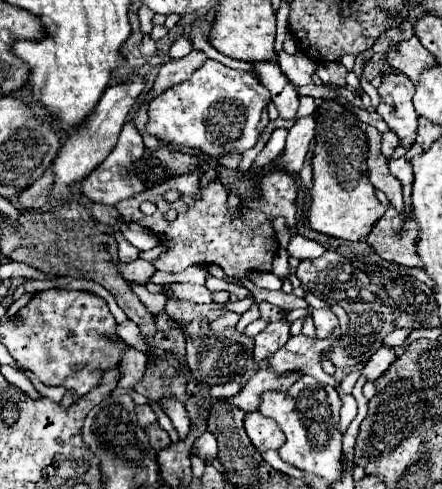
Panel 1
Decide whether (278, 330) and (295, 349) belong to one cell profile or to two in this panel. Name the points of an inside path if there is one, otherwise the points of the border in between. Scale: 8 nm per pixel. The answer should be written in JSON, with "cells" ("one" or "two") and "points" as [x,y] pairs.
{"cells":"two","points":[[256,363],[271,358],[283,345],[287,344],[287,341],[292,336]]}

